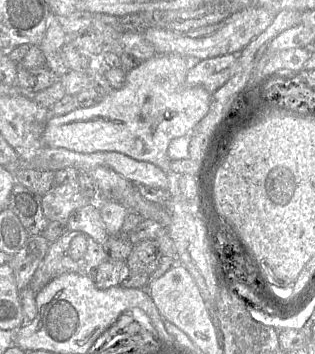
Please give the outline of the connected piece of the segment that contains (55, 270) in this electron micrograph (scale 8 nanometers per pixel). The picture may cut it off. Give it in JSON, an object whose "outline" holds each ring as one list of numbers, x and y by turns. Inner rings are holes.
{"outline":[[69,231,58,240,50,243,46,256,33,274,28,287,36,294,51,280,65,273,93,275,100,264,107,260,103,246,82,231]]}

